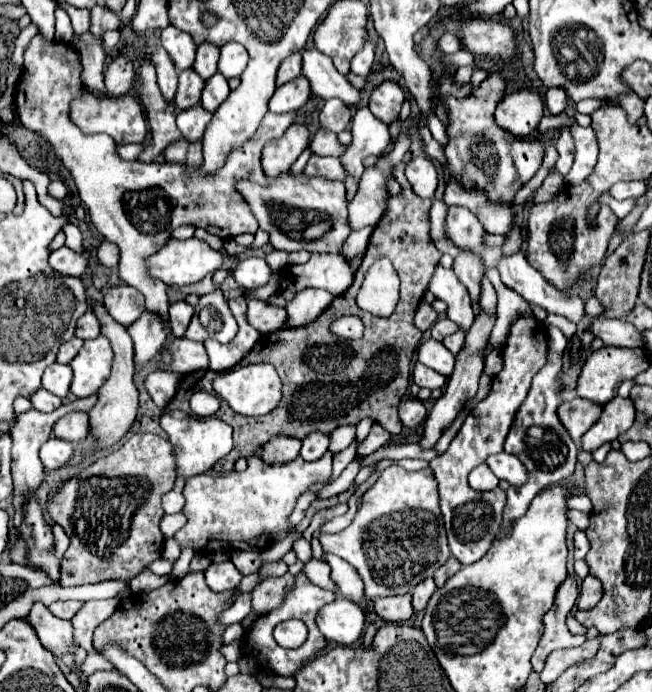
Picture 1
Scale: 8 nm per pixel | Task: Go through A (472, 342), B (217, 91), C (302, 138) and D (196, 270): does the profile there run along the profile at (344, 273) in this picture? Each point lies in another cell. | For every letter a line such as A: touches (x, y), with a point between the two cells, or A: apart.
A: apart
B: apart
C: apart
D: apart

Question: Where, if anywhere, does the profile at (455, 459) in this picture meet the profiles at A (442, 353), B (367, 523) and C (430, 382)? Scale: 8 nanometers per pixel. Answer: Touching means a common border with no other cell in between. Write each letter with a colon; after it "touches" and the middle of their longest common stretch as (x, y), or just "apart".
A: apart
B: touches (439, 505)
C: apart

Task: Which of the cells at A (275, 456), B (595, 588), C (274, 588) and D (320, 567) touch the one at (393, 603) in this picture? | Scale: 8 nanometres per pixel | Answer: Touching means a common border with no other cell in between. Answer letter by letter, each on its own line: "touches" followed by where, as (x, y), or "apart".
A: apart
B: apart
C: apart
D: apart

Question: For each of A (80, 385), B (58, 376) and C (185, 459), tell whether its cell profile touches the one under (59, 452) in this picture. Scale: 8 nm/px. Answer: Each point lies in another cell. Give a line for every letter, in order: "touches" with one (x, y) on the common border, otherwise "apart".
A: apart
B: apart
C: apart

